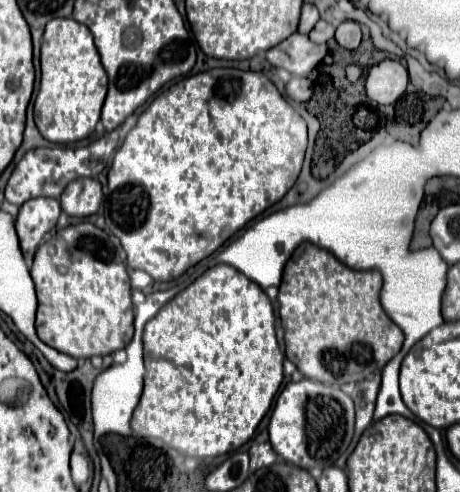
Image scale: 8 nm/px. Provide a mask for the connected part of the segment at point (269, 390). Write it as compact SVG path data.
M218 264L210 270L206 270L200 278L196 278L186 290L182 290L180 294L176 294L152 320L146 322L144 326L144 392L142 398L132 414L132 430L140 436L154 436L164 440L168 446L176 448L178 452L186 454L186 456L196 456L196 458L208 458L208 456L220 456L232 450L238 450L242 444L246 444L252 436L256 426L260 424L260 420L264 418L264 414L268 412L274 394L278 392L280 384L282 384L282 362L284 362L284 354L278 348L276 342L276 332L274 332L274 310L272 304L268 300L268 296L264 294L264 290L250 282L244 274L238 274L238 270L234 270L232 266L226 264Z

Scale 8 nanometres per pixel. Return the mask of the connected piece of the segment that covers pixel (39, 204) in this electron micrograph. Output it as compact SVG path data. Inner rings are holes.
M44 196L28 200L20 206L16 216L16 232L28 266L32 264L34 252L42 236L56 226L60 212L62 212L60 202L56 198L44 198Z

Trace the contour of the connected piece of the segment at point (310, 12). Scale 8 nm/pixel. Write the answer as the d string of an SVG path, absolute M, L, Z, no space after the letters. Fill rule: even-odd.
M304 4L302 6L302 14L300 14L300 22L298 22L298 32L300 34L308 34L318 20L320 20L318 10L312 4Z

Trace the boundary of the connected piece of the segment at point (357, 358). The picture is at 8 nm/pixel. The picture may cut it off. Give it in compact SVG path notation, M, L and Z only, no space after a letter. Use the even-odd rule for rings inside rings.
M302 242L290 260L286 262L282 284L280 284L280 320L284 326L286 358L296 364L302 376L324 384L340 388L344 394L352 394L360 380L382 370L384 364L398 354L404 342L402 330L386 316L380 306L378 294L382 288L382 274L378 270L352 270L338 262L330 252Z

